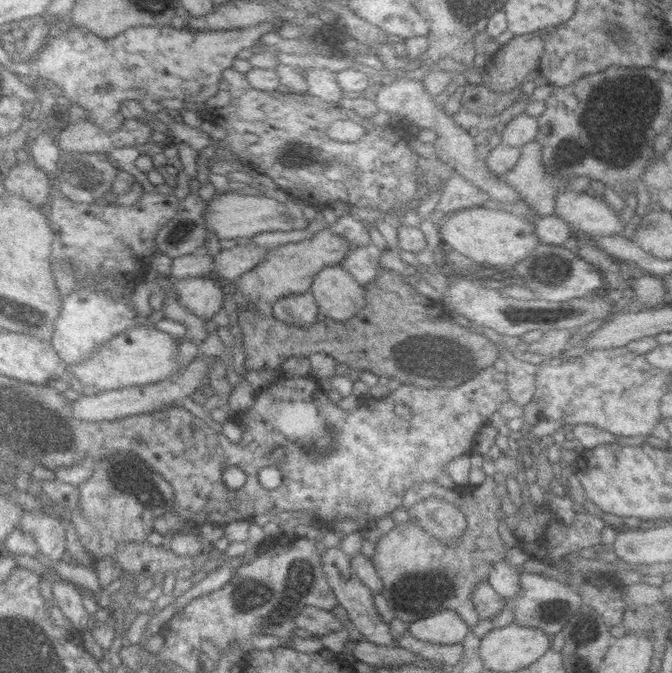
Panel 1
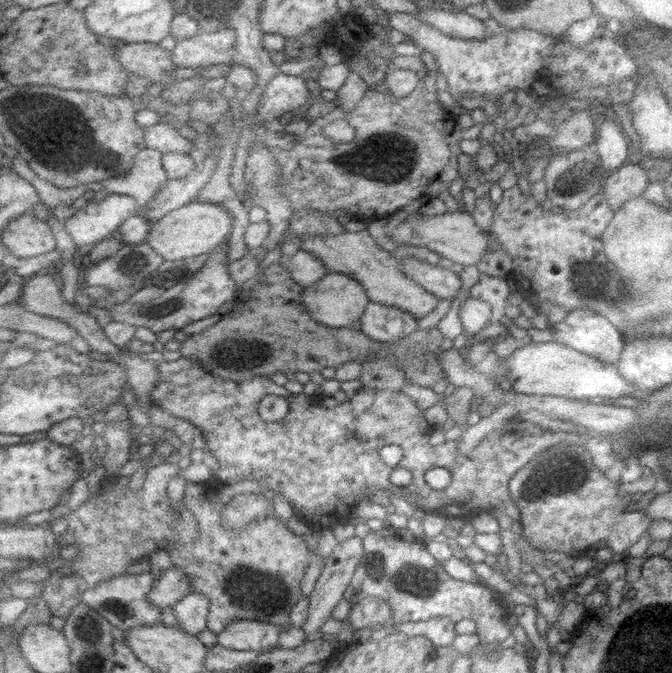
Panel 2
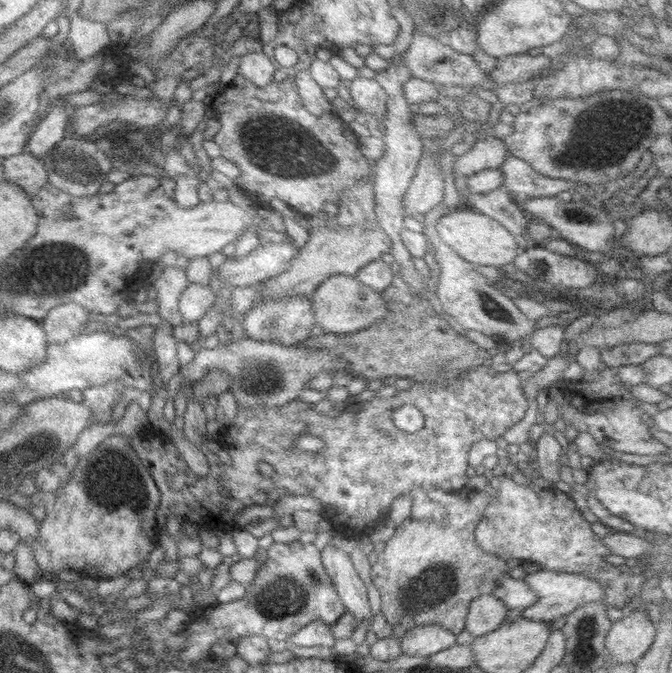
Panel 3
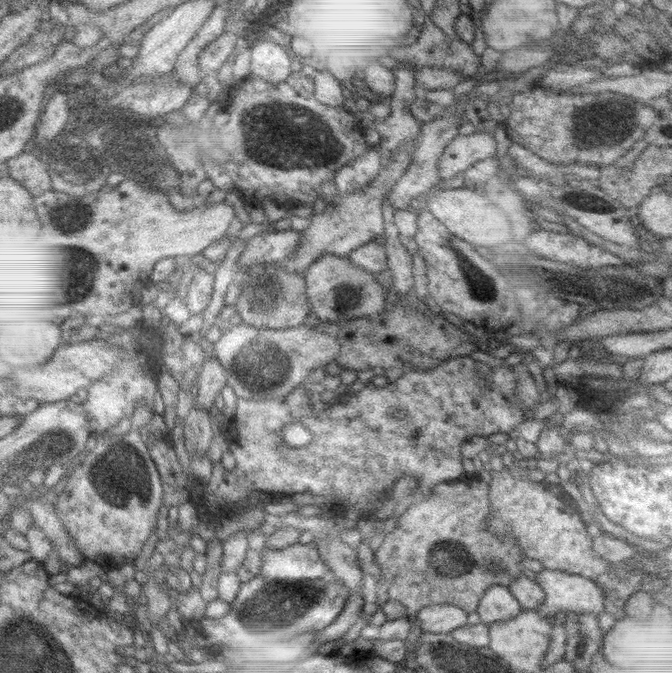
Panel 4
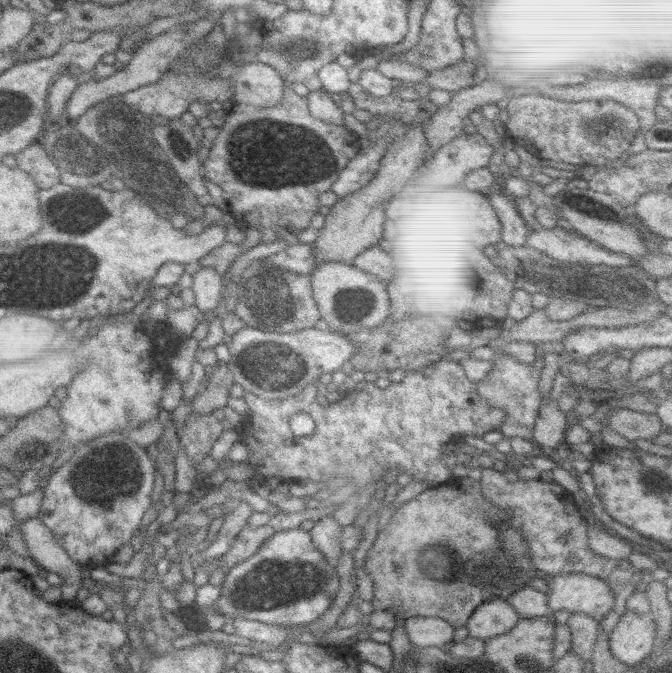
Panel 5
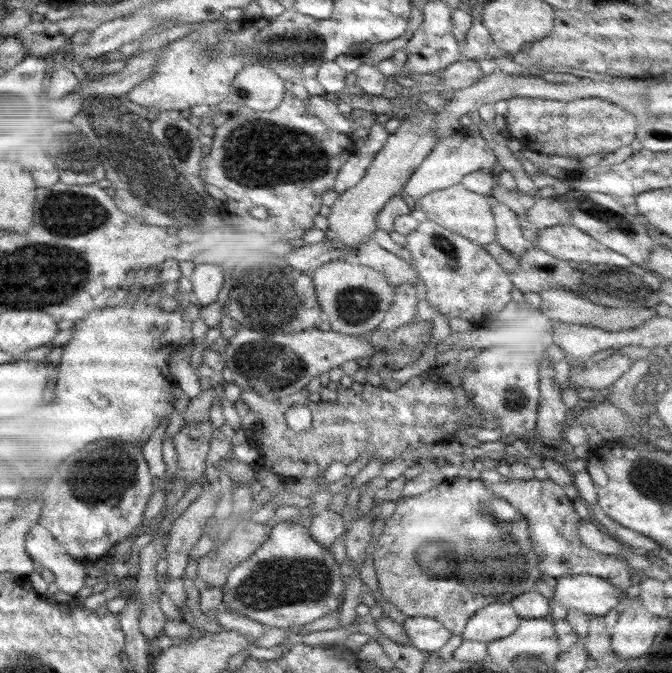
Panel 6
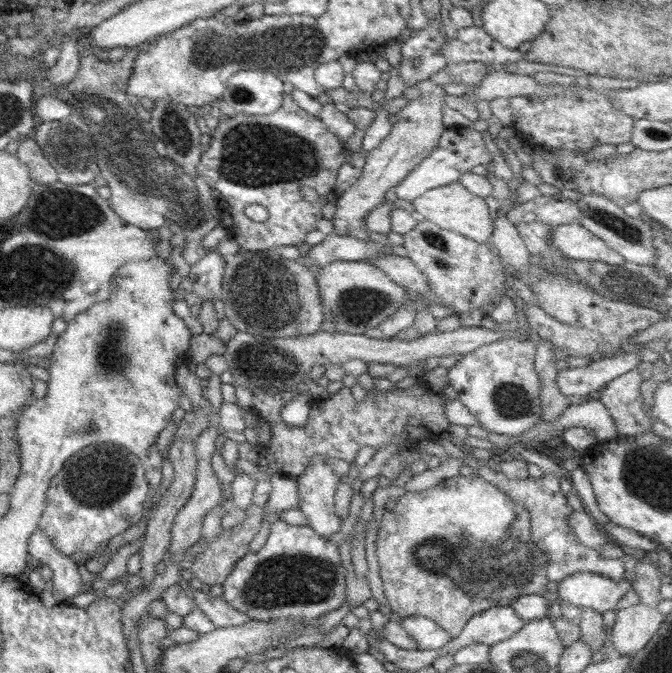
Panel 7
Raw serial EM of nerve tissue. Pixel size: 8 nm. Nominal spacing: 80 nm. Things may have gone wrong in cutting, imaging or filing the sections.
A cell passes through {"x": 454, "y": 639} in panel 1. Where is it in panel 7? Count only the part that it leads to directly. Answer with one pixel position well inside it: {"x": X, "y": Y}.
{"x": 428, "y": 635}

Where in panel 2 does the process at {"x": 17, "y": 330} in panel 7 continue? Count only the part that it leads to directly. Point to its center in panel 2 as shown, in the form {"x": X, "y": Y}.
{"x": 652, "y": 363}

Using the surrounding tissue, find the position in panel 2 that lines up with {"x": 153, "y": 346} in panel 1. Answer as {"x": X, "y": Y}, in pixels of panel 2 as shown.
{"x": 523, "y": 361}

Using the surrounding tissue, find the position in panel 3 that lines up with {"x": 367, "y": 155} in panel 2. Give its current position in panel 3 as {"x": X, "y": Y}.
{"x": 301, "y": 146}

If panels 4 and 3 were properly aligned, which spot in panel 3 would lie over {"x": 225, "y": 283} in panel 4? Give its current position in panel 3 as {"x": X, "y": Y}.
{"x": 226, "y": 289}

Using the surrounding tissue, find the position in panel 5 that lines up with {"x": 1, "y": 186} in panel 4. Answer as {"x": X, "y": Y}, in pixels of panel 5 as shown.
{"x": 10, "y": 181}

